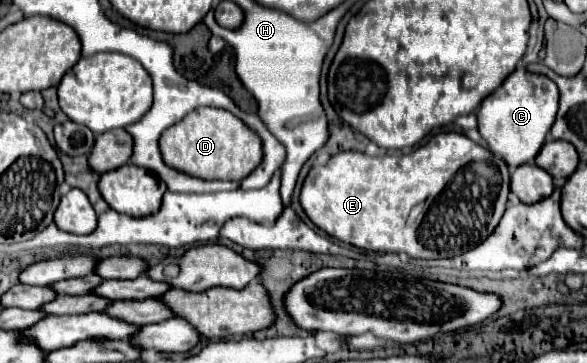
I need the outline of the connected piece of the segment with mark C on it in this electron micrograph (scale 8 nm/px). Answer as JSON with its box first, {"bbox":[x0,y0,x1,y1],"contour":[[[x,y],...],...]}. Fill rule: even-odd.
{"bbox":[477,64,559,170],"contour":[[[519,64],[515,72],[505,78],[501,88],[497,88],[497,92],[491,92],[481,102],[481,108],[477,110],[479,134],[489,144],[489,150],[501,156],[513,170],[539,154],[545,136],[557,116],[557,104],[559,90],[555,82],[551,82],[547,76],[531,74],[523,64]]]}

